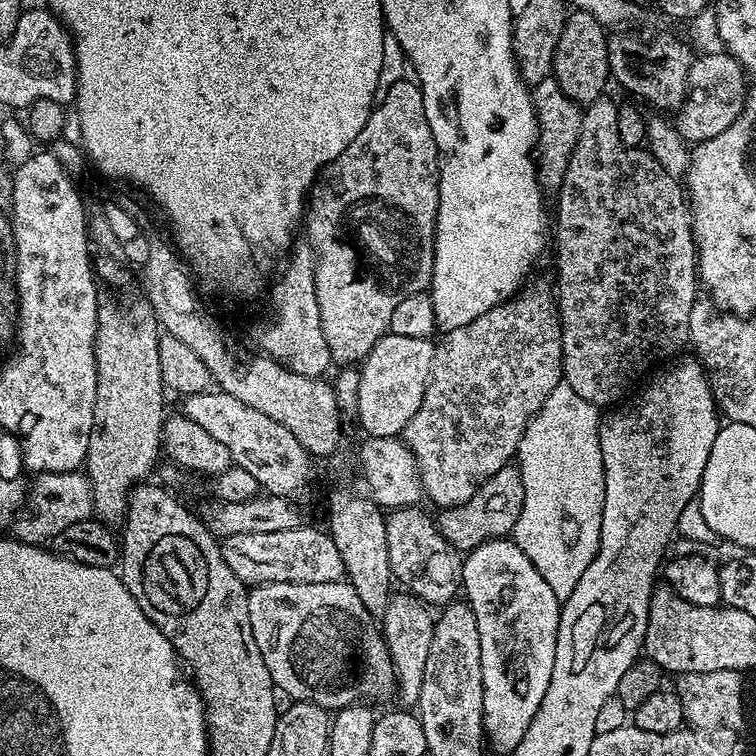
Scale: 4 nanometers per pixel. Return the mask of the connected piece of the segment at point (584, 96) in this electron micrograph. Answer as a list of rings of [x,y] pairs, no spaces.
[[[573,10],[564,17],[562,34],[558,38],[558,46],[552,59],[552,76],[562,91],[578,105],[587,106],[594,103],[598,97],[605,95],[604,87],[607,86],[608,80],[610,84],[610,45],[604,35],[606,29],[598,22],[598,18],[594,18],[594,14]]]

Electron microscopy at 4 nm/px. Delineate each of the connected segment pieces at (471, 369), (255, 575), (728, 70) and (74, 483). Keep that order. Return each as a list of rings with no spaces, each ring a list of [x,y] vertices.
[[[525,287],[511,298],[503,300],[501,304],[494,305],[490,310],[486,310],[484,314],[474,318],[474,322],[466,322],[466,326],[458,326],[454,330],[443,333],[439,337],[441,339],[440,344],[438,340],[438,343],[433,347],[432,361],[428,371],[426,390],[422,394],[422,402],[410,418],[408,425],[404,427],[402,439],[409,451],[412,452],[412,457],[416,462],[416,473],[420,476],[423,495],[427,499],[429,496],[437,504],[437,509],[453,508],[466,503],[481,485],[494,474],[498,474],[498,470],[502,470],[509,463],[509,460],[515,455],[517,445],[520,444],[520,436],[528,425],[528,420],[531,416],[535,416],[550,390],[556,384],[561,383],[562,346],[560,345],[560,313],[557,301],[549,289],[547,292],[544,288],[527,288]]]
[[[301,526],[287,528],[286,530],[274,530],[273,532],[243,532],[233,536],[223,537],[219,545],[220,556],[228,569],[235,574],[241,585],[255,586],[258,584],[277,584],[278,582],[290,582],[291,584],[321,584],[330,582],[335,584],[345,579],[342,556],[327,531],[319,532],[316,528]]]
[[[717,50],[709,56],[697,55],[692,61],[687,78],[687,91],[675,113],[674,127],[686,142],[714,138],[734,122],[744,105],[746,81],[740,63],[733,56]]]
[[[83,471],[42,472],[28,488],[28,501],[12,524],[11,535],[23,544],[43,545],[70,526],[83,524],[93,513],[92,489]]]

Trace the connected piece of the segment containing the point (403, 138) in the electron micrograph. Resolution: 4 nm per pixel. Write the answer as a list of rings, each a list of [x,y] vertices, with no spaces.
[[[415,79],[396,80],[384,92],[384,101],[377,103],[369,111],[362,130],[352,142],[338,154],[327,166],[321,168],[316,179],[313,180],[311,188],[306,193],[306,211],[302,216],[302,228],[308,231],[306,237],[316,262],[314,270],[314,287],[318,300],[318,314],[322,324],[322,334],[326,338],[326,346],[333,361],[340,366],[352,366],[363,361],[368,351],[388,332],[390,314],[398,307],[398,302],[410,298],[410,294],[418,294],[429,287],[432,279],[432,249],[436,234],[436,210],[438,208],[438,157],[436,155],[436,143],[430,134],[430,126],[426,122],[426,110],[422,102],[422,93],[419,83]]]

